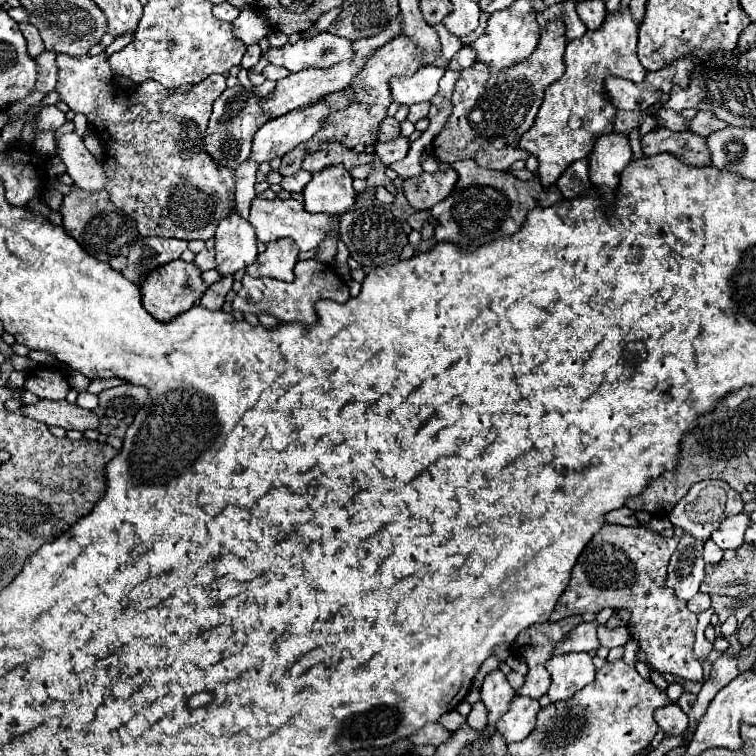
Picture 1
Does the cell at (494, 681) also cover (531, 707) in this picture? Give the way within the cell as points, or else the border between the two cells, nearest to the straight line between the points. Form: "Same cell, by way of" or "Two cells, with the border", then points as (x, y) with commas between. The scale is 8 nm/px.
Two cells, with the border (495, 727), (497, 720), (499, 720), (499, 718), (509, 709), (509, 706), (511, 705), (511, 702), (513, 701), (513, 698), (516, 695)

